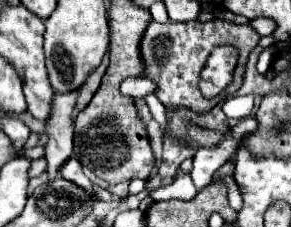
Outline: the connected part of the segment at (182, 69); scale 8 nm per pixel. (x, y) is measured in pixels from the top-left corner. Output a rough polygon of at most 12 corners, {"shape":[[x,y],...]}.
{"shape":[[226,20],[150,22],[146,76],[168,108],[206,114],[240,86],[208,100],[198,78],[218,44],[240,48],[260,34]]}

